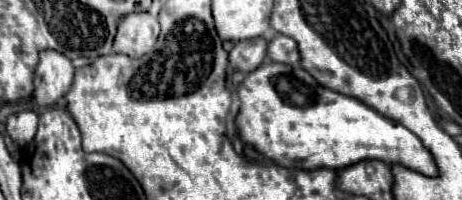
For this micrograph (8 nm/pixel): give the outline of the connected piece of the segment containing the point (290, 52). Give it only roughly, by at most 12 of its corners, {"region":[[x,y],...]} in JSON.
{"region":[[275,35],[267,57],[275,63],[299,63],[297,43]]}

